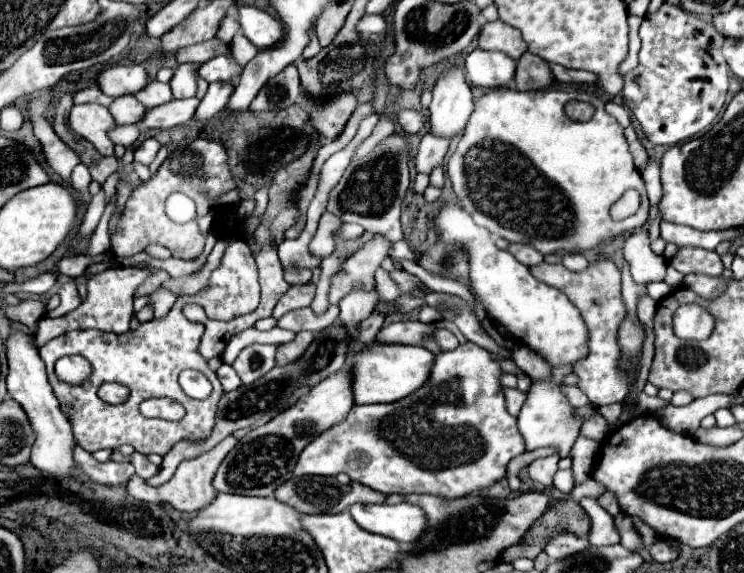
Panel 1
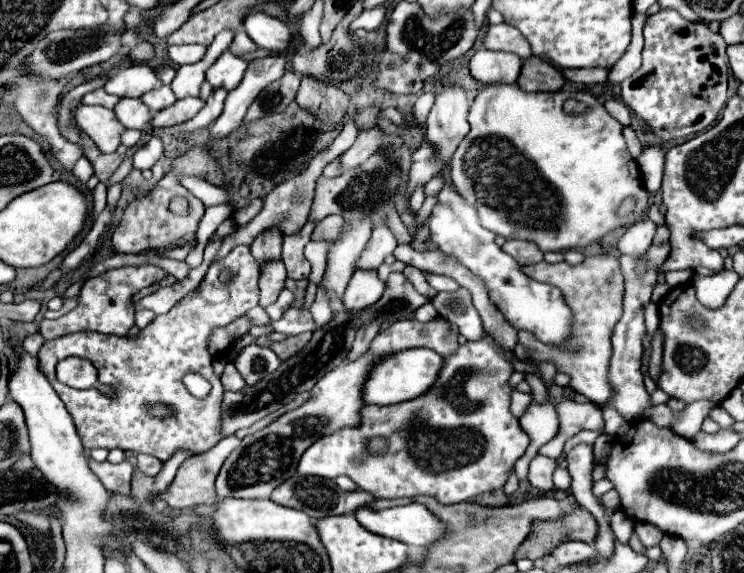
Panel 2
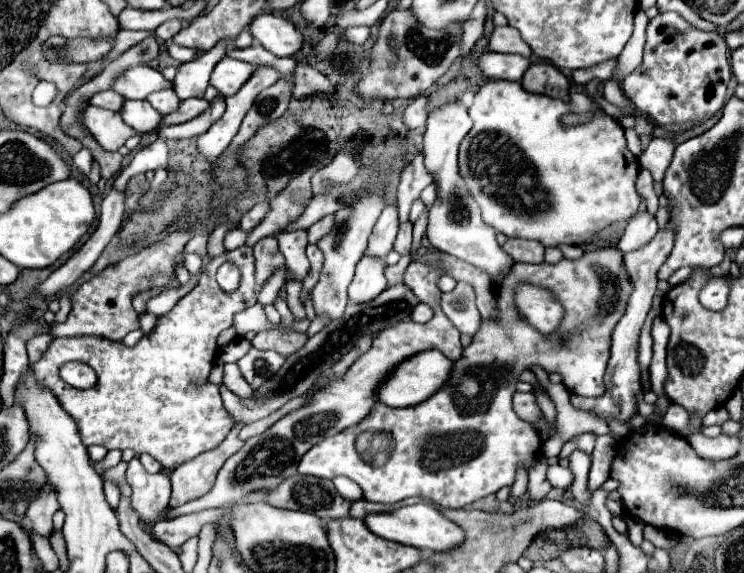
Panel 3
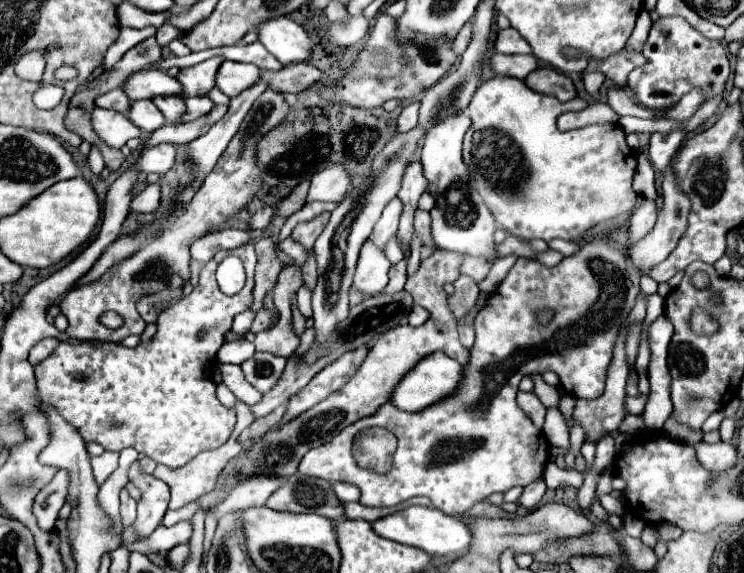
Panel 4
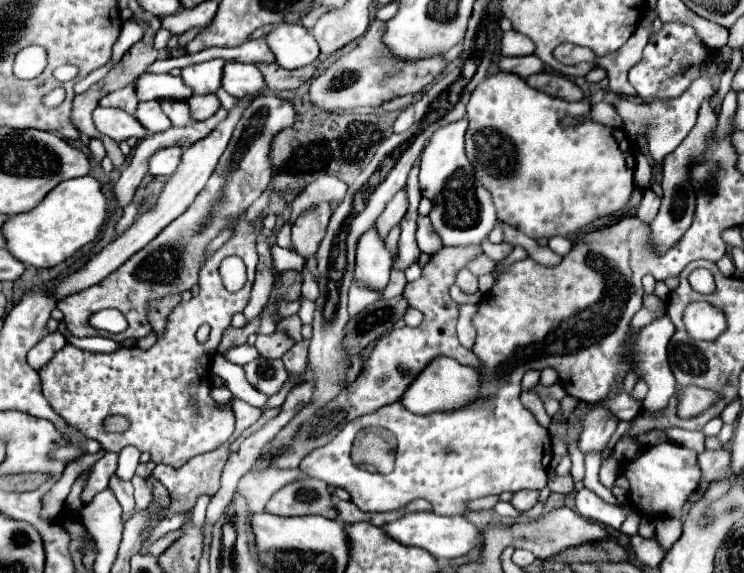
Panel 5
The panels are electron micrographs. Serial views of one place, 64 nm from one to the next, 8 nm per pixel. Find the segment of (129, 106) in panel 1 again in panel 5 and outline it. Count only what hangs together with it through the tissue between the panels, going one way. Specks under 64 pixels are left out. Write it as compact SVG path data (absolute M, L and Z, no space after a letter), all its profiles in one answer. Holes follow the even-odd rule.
M156 100L154 102L140 102L134 114L140 120L140 124L144 124L144 128L150 130L150 134L162 132L162 130L172 126L168 116L160 110L160 104Z

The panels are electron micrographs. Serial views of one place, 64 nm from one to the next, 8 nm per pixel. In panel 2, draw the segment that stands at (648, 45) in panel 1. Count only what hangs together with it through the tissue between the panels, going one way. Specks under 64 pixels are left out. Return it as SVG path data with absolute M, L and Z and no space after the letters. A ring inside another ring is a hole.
M662 8L646 20L642 66L620 84L620 96L656 138L680 140L696 136L716 120L728 98L728 76L724 38L704 22L690 22L676 10Z

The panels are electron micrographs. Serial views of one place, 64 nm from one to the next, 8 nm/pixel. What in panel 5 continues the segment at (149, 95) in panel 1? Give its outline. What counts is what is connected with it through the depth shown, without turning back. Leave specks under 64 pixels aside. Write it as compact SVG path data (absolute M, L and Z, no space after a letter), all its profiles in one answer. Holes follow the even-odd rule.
M160 100L160 106L162 106L164 114L172 120L172 126L188 126L194 122L190 118L188 102L184 102L184 100Z

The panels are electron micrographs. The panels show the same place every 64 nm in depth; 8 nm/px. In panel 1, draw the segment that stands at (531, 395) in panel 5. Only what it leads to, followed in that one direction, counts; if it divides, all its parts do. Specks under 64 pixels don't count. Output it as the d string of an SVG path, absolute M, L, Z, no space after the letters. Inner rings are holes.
M504 388L502 392L504 392L504 398L506 398L506 408L508 408L508 412L510 412L512 416L518 416L518 412L520 412L524 400L526 400L526 394L520 392L518 388Z

